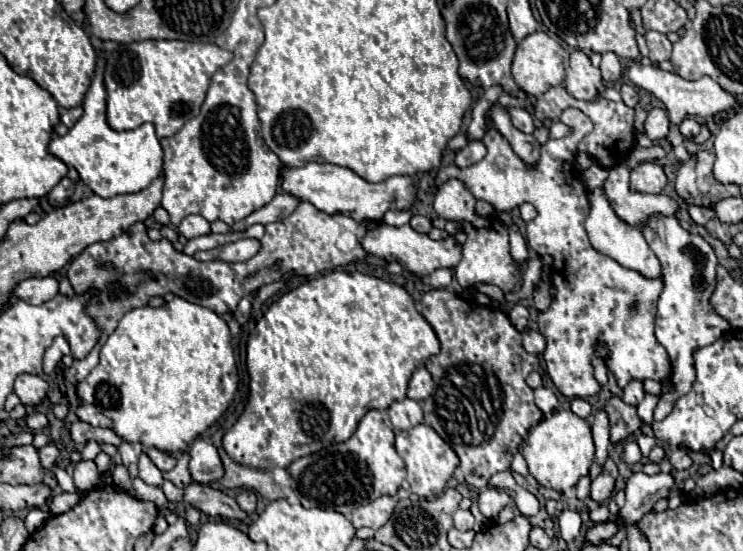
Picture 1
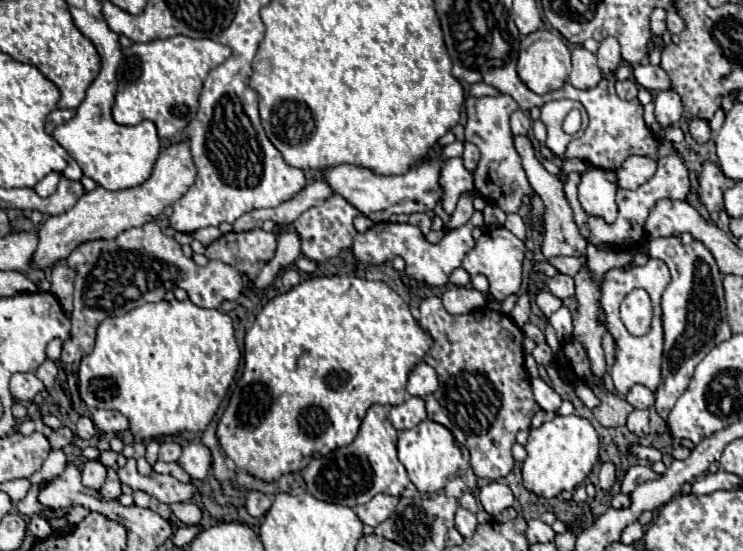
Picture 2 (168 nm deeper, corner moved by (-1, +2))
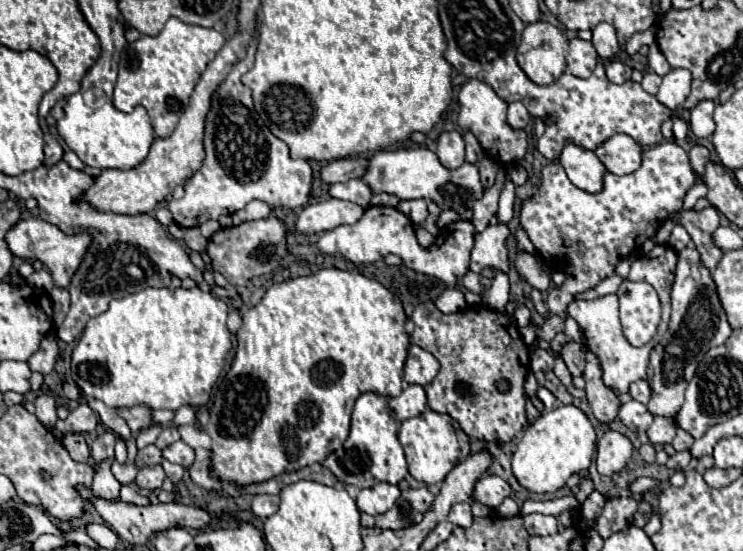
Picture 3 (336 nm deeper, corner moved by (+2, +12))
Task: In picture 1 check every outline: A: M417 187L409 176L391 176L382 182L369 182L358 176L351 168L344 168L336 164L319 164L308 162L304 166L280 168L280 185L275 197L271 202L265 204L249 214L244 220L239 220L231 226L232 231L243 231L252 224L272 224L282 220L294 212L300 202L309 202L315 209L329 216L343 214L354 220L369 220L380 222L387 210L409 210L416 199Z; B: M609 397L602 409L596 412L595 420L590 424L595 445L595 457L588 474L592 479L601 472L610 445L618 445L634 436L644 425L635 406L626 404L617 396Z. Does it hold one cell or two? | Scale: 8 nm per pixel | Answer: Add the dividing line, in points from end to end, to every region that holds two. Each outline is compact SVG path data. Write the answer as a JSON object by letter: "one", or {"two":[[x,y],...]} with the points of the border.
{"A":{"two":[[279,190],[281,189],[294,195],[300,201]]},"B":{"two":[[602,408],[609,423],[610,444]]}}

